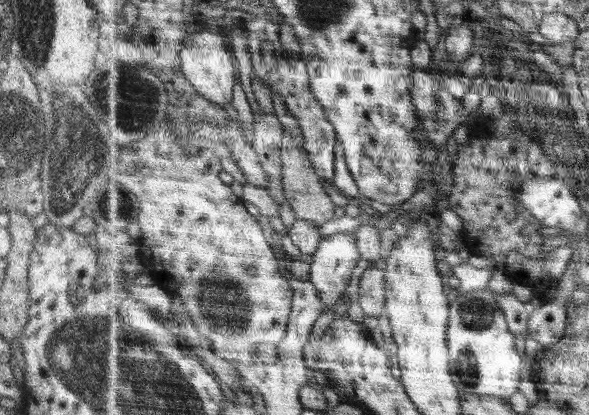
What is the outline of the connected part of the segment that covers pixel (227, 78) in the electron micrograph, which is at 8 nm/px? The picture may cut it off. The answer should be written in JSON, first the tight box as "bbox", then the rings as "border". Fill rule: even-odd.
{"bbox":[181,27,238,105],"border":[[[196,27],[190,37],[186,39],[186,47],[182,49],[181,58],[186,78],[198,89],[198,92],[208,99],[220,105],[232,103],[234,99],[234,87],[238,83],[238,69],[232,61],[232,53],[226,47],[224,35],[202,31]]]}

